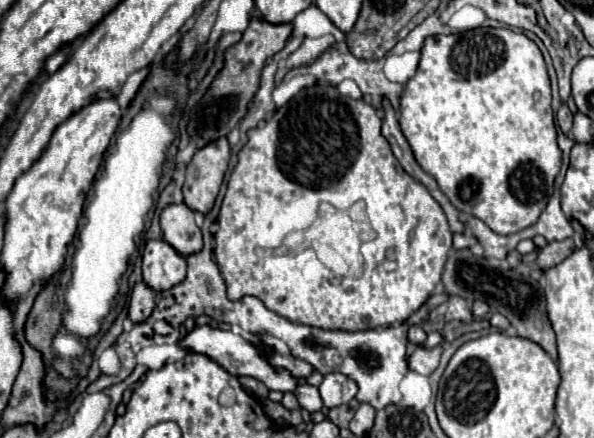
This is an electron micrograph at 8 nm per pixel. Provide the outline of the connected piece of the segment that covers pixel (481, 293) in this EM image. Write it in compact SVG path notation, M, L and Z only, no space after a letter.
M460 249L460 251L450 253L450 257L446 261L446 269L442 273L442 283L444 283L448 295L460 295L460 297L468 299L470 303L474 299L486 301L492 311L502 313L512 323L512 327L518 331L520 337L538 343L554 361L558 359L556 335L554 335L552 323L546 315L544 289L532 277L520 275L516 269L506 269L506 271L492 269L484 257L472 255L470 249Z

